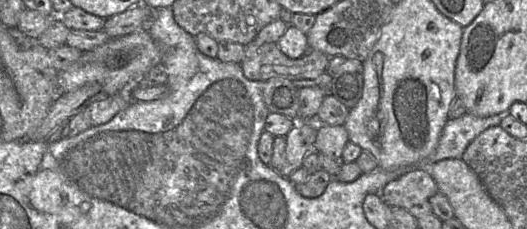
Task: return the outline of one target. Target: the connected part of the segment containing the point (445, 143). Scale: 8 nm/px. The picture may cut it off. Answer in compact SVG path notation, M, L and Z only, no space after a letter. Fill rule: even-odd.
M466 113L461 117L449 119L442 130L436 150L423 166L443 159L461 159L467 146L481 132L491 126L500 126L503 115L505 114L478 117Z

